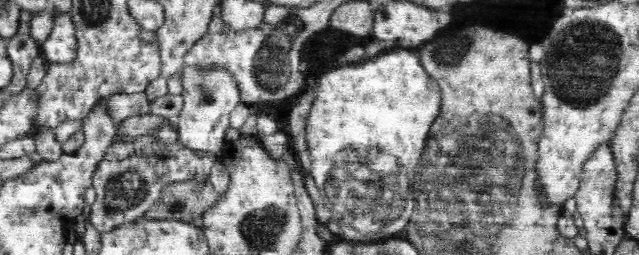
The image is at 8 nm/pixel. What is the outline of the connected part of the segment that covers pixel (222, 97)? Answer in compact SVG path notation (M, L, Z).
M184 65L179 71L179 79L185 87L182 96L185 104L178 116L178 140L183 147L197 154L211 154L216 159L222 157L225 132L230 126L232 110L240 103L240 93L237 84L229 73L215 71L207 78Z

